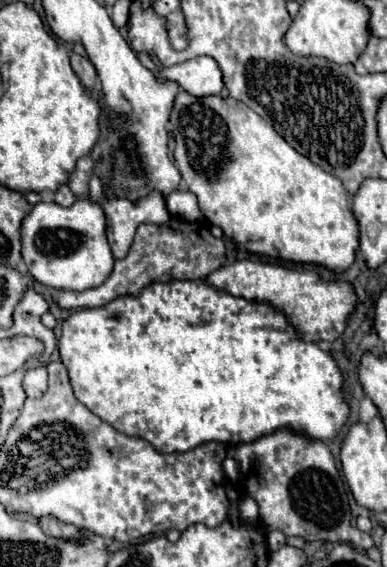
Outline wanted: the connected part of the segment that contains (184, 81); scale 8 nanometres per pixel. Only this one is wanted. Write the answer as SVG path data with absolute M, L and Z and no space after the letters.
M197 56L171 68L155 66L151 60L147 60L145 66L153 70L159 80L175 80L183 90L191 92L193 96L219 94L225 86L221 68L211 56Z

